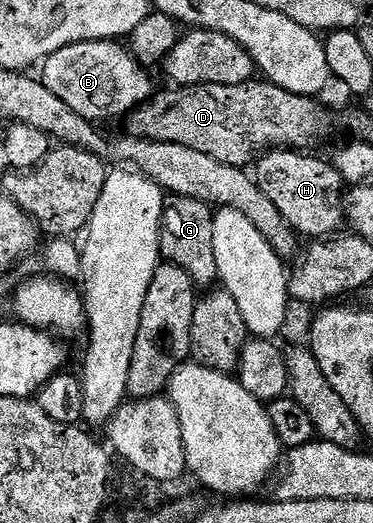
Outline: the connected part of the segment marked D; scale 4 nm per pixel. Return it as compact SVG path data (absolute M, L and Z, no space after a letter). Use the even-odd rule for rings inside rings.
M249 81L238 85L194 85L176 87L172 91L153 94L146 103L140 104L126 116L127 134L135 139L149 139L155 143L186 145L186 149L198 149L214 161L222 161L231 167L247 168L257 157L273 149L312 149L324 135L332 131L332 115L311 95L295 95L267 81Z

